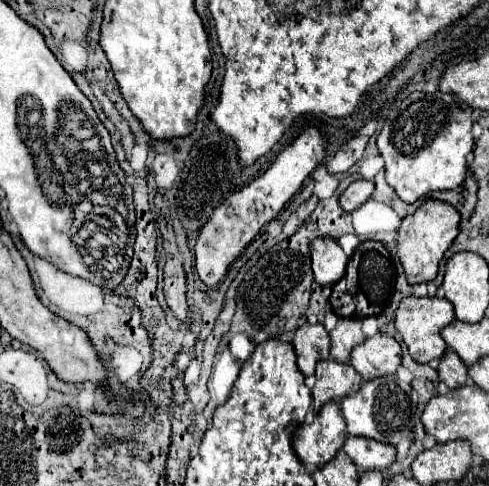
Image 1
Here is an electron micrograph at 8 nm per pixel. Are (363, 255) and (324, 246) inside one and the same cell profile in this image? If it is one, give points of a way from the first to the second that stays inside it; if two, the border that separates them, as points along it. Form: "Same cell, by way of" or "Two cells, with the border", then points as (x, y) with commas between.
Two cells, with the border (331, 287), (336, 282), (338, 282), (340, 278), (344, 277), (346, 266), (348, 265), (349, 259)

